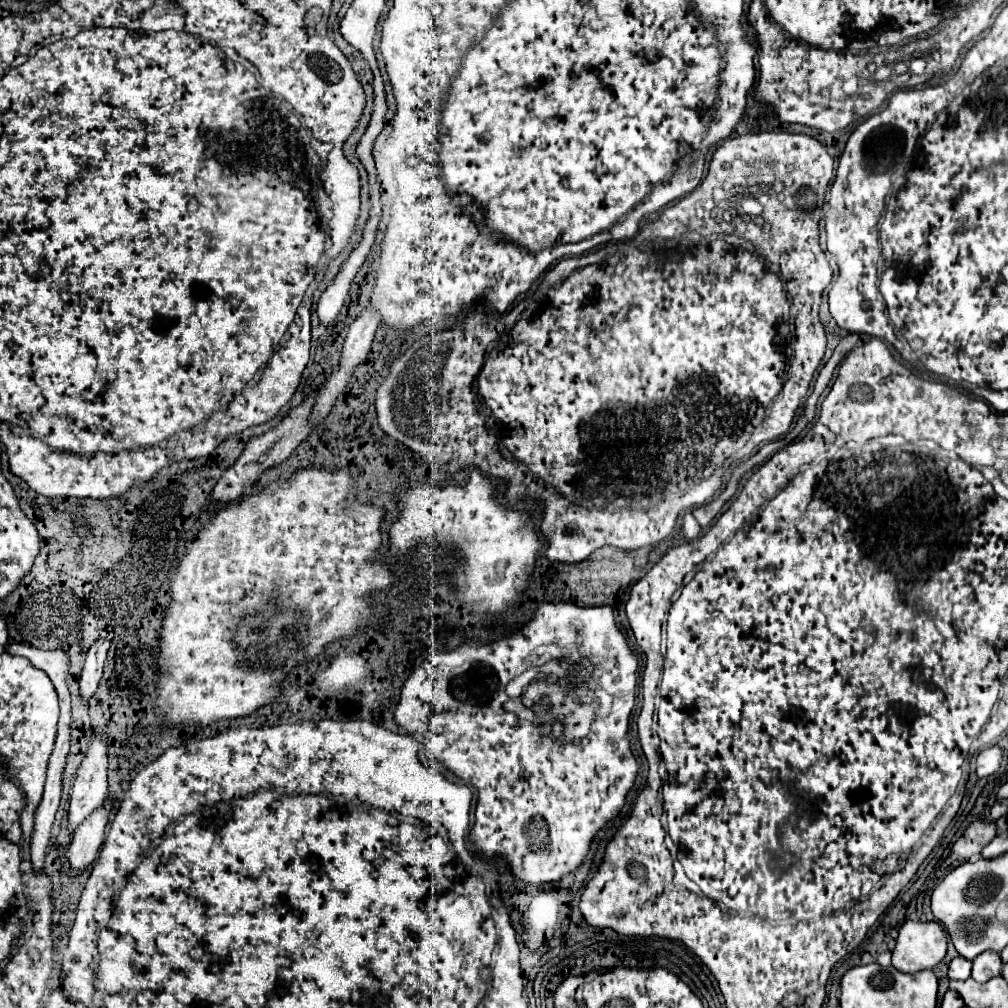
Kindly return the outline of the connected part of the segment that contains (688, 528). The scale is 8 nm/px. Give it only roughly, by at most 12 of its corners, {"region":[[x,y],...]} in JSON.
{"region":[[690,512],[684,514],[682,530],[694,540],[700,536],[700,524]]}

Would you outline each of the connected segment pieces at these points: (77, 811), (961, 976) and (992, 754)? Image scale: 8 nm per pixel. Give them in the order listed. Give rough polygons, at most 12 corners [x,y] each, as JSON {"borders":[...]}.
{"borders":[[[92,736],[68,808],[70,834],[106,800],[106,744]],[[958,956],[948,966],[950,980],[968,980],[972,962]],[[1000,746],[982,750],[976,758],[978,778],[994,774],[1002,762]]]}

